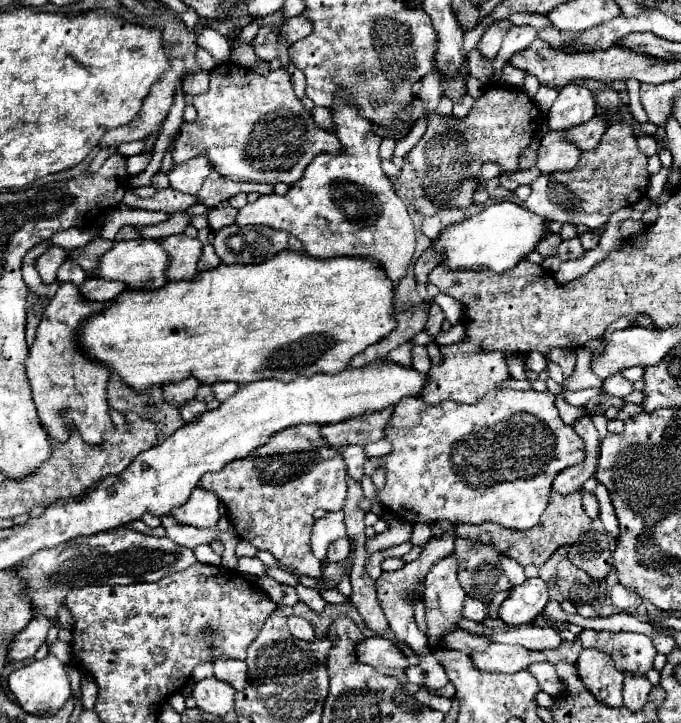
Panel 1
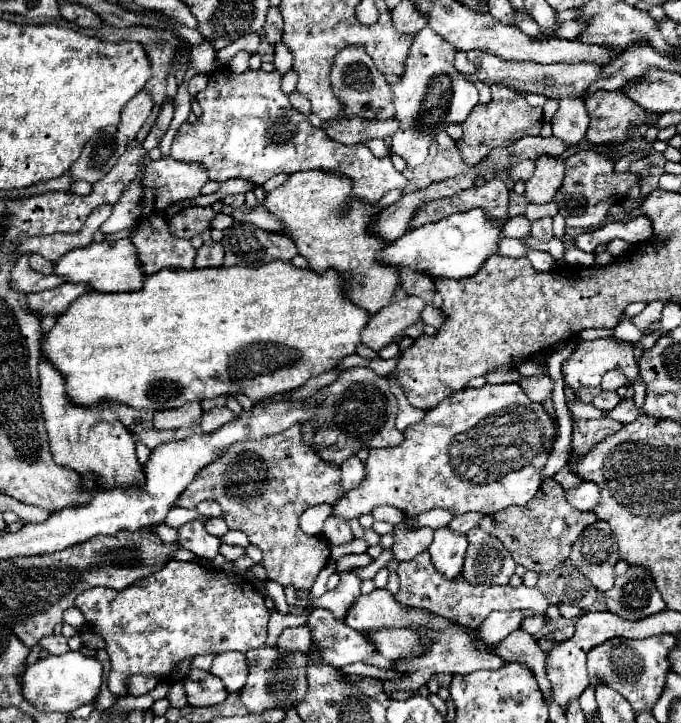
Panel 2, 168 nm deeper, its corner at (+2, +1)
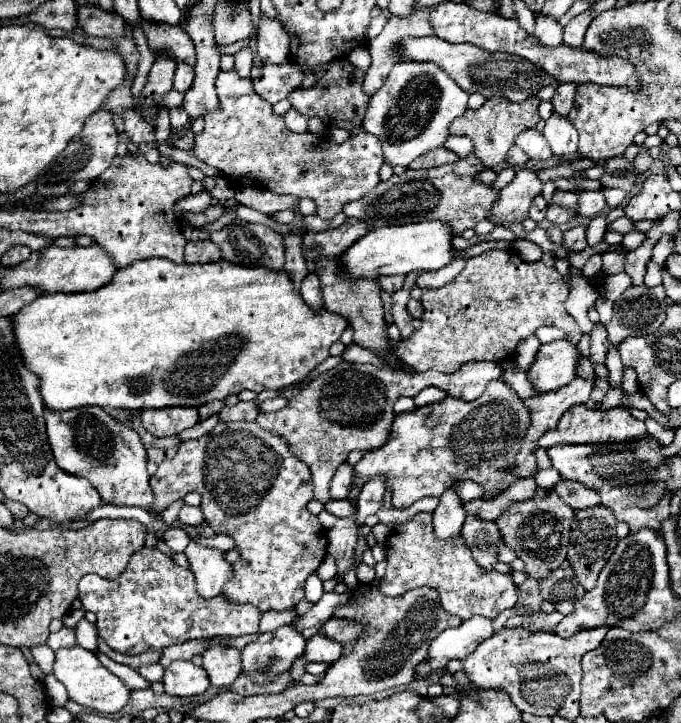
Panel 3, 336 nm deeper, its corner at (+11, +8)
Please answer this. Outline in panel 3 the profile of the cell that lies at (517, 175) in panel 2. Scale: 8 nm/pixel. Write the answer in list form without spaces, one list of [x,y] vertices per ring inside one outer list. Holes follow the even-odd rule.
[[[513,146],[509,152],[507,152],[507,164],[509,166],[513,166],[513,168],[517,168],[517,166],[525,166],[527,162],[529,162],[529,156],[521,150],[521,148],[517,148],[517,146]]]

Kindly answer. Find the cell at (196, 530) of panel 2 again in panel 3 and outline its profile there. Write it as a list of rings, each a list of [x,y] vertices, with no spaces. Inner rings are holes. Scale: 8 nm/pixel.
[[[193,540],[185,548],[185,554],[189,558],[191,572],[197,580],[197,592],[203,598],[219,596],[229,578],[233,578],[233,566],[225,560],[225,552],[201,546]]]

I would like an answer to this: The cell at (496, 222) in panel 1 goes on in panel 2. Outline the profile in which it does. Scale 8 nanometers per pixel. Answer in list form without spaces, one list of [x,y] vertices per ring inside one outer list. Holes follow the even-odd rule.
[[[472,209],[466,213],[454,213],[438,223],[430,223],[420,229],[412,229],[396,241],[386,243],[382,251],[378,251],[378,263],[386,267],[408,267],[418,273],[426,273],[434,279],[464,279],[472,277],[484,261],[498,251],[502,239],[502,223],[490,221],[484,211]]]

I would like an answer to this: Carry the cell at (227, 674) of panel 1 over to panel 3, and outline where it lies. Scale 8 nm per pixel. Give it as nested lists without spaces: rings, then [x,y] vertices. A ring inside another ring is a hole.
[[[211,646],[203,654],[203,668],[207,670],[213,686],[231,686],[241,674],[241,656],[233,648]]]

